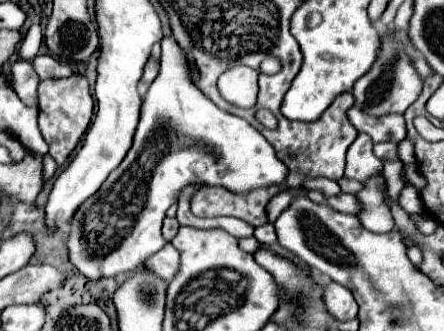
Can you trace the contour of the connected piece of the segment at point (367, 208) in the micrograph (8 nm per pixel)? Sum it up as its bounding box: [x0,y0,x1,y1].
[357,176,395,232]

